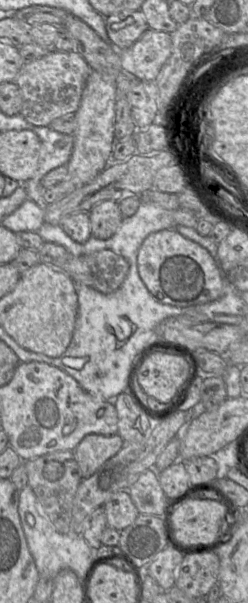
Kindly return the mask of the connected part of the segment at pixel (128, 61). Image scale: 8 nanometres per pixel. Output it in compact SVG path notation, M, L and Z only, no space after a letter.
M148 29L131 47L120 50L122 69L139 80L154 82L171 51L169 33Z

